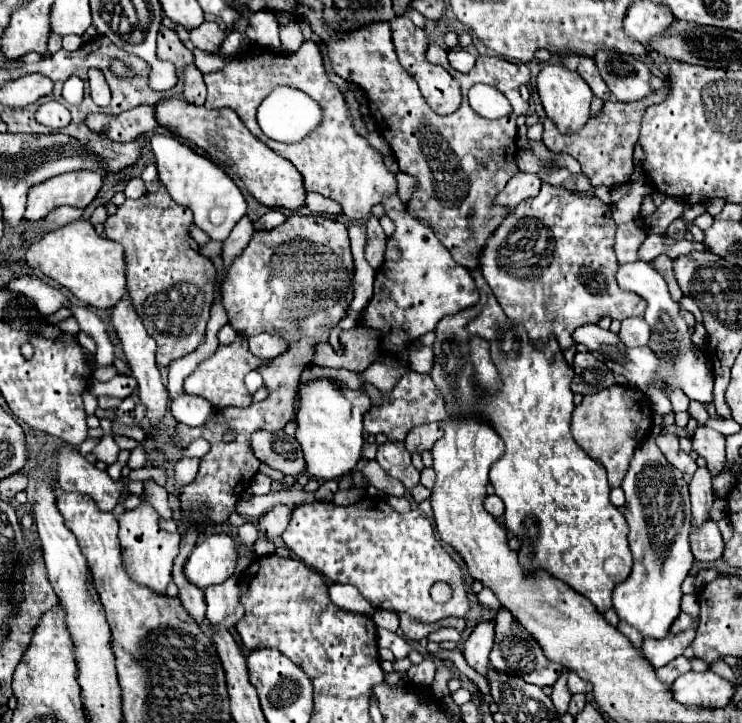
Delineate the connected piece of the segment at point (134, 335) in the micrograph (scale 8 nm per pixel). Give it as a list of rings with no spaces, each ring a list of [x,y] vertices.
[[[124,297],[120,299],[112,309],[110,309],[110,321],[112,321],[112,327],[122,343],[122,349],[124,349],[124,357],[132,369],[132,377],[136,377],[138,381],[138,393],[140,393],[140,401],[144,405],[148,405],[148,419],[152,425],[160,425],[162,423],[162,415],[166,413],[166,407],[168,407],[168,391],[166,387],[162,385],[162,379],[160,379],[160,371],[158,371],[158,365],[154,361],[154,355],[156,355],[156,341],[148,335],[148,331],[144,329],[134,305],[132,305],[132,299],[130,297]]]

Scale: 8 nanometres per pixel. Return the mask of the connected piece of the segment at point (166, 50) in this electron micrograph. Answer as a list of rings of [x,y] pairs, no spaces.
[[[162,27],[160,33],[158,33],[158,59],[172,61],[172,63],[176,65],[178,77],[182,75],[184,65],[188,65],[188,63],[194,61],[192,51],[188,51],[188,49],[184,47],[184,43],[182,43],[180,37],[176,35],[176,31],[166,29],[166,27]]]

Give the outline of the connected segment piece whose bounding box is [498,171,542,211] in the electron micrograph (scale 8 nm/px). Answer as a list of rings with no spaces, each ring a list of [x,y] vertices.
[[[518,171],[506,185],[506,189],[498,195],[498,201],[500,205],[506,205],[508,209],[514,211],[514,207],[522,201],[522,199],[528,199],[528,197],[534,197],[538,195],[540,191],[540,177],[536,173],[526,173],[526,171]]]

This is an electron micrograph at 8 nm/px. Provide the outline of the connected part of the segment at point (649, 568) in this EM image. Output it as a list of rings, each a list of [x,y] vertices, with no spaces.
[[[654,411],[652,433],[638,445],[630,461],[630,469],[622,481],[622,489],[626,493],[622,513],[628,523],[628,543],[634,555],[634,569],[630,577],[616,585],[612,593],[612,603],[618,617],[638,629],[644,639],[662,639],[670,633],[670,625],[680,615],[680,585],[694,563],[688,543],[692,527],[688,483],[682,473],[662,457],[656,445],[656,437],[662,431],[662,421],[664,415]]]

